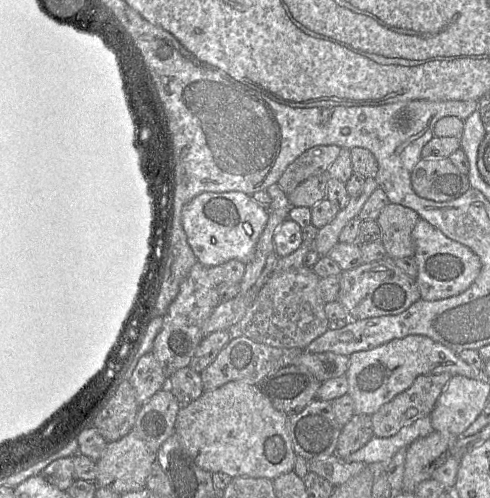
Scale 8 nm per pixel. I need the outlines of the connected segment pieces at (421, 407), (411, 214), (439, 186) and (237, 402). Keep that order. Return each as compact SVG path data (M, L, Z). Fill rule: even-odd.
M447 372L418 376L406 391L371 415L374 436L394 436L401 428L429 416L451 377Z
M389 203L382 209L376 221L382 229L387 258L393 260L414 256L412 232L419 219L417 212L400 204Z
M421 158L411 173L411 185L418 196L435 202L457 199L471 188L468 175L462 174L448 158Z
M228 382L182 405L175 434L194 463L211 474L274 480L294 470L297 454L290 439L289 417L275 409L255 384Z

